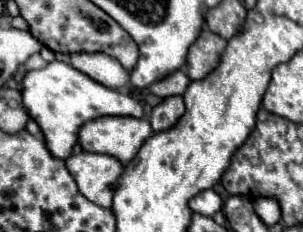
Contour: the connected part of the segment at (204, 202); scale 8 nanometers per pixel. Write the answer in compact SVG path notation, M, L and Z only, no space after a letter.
M202 190L188 202L188 206L192 212L204 214L204 216L214 216L214 212L218 212L222 208L222 200L214 190Z

